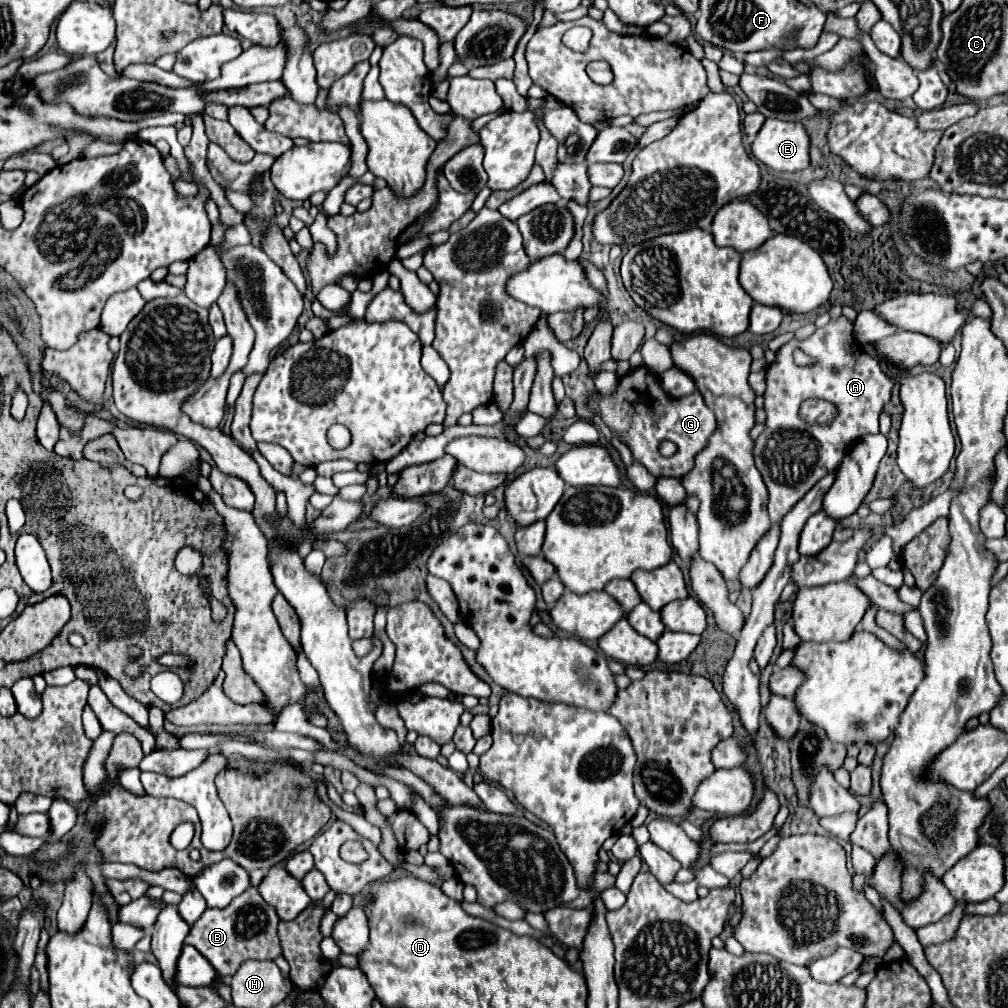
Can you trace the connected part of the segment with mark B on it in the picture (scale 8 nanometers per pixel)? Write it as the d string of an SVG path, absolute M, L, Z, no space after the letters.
M251 886L243 894L239 894L227 908L207 908L191 926L185 944L195 946L217 970L217 974L233 974L237 972L241 962L249 958L275 960L277 956L281 956L277 924L279 916L275 908L261 898L257 888Z

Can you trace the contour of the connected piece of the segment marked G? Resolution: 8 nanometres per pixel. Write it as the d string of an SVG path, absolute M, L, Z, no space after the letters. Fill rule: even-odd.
M641 366L631 370L627 376L619 378L615 394L611 398L591 400L589 406L599 412L605 424L619 434L619 438L631 448L633 458L641 462L653 476L685 476L695 466L695 456L707 446L713 430L717 428L715 414L705 406L699 392L685 398L671 398L661 390L657 374ZM661 442L673 442L677 452L673 456L663 456L659 452Z

